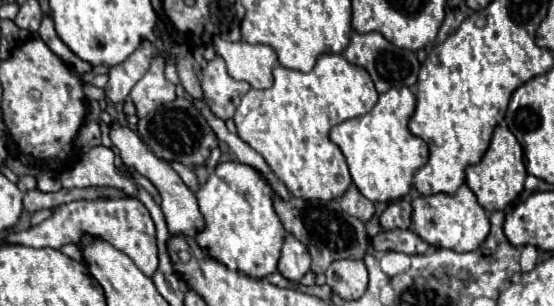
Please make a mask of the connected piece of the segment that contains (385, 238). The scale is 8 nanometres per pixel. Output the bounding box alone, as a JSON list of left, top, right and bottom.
[373,230,431,254]

